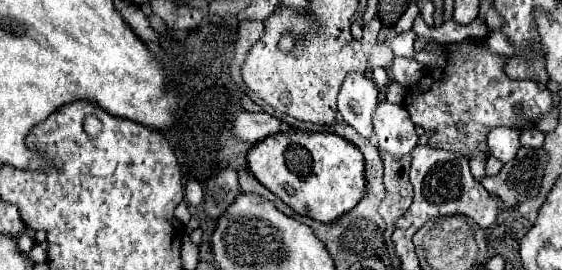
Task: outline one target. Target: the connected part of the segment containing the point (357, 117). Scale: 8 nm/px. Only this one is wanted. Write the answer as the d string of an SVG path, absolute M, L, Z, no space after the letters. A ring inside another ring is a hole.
M349 74L341 86L339 112L343 120L363 138L373 140L373 114L379 104L379 88L361 74Z

